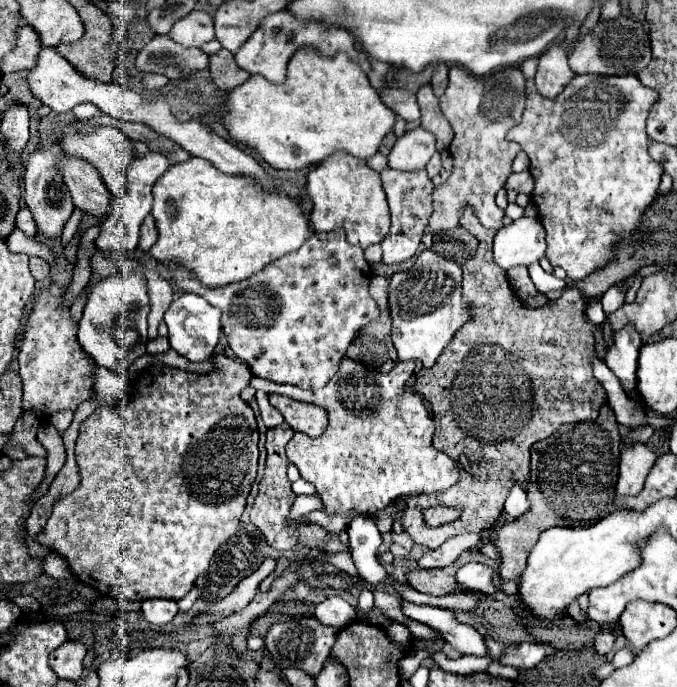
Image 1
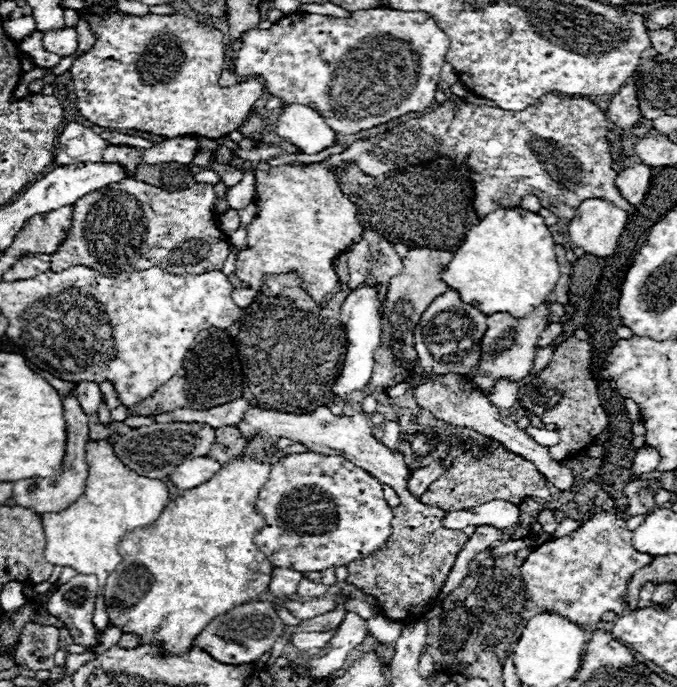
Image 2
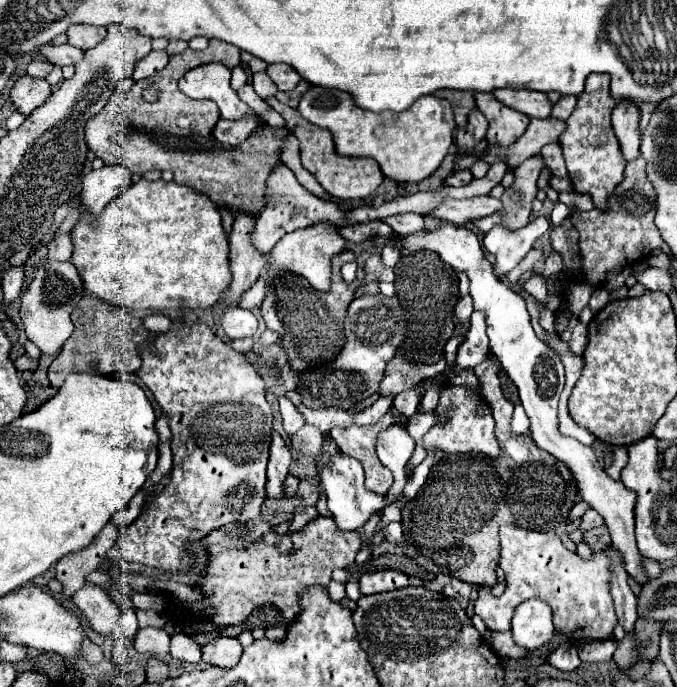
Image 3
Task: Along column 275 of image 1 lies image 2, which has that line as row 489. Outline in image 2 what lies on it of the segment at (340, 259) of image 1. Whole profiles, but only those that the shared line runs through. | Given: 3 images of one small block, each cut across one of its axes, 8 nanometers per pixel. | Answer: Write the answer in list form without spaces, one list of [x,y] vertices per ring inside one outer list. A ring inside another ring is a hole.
[[[314,452],[292,454],[272,466],[268,482],[262,486],[256,508],[264,514],[264,528],[256,534],[256,546],[266,554],[274,568],[314,572],[324,568],[346,566],[376,552],[392,532],[392,508],[384,500],[382,484],[366,470],[354,466],[342,456],[322,456]]]

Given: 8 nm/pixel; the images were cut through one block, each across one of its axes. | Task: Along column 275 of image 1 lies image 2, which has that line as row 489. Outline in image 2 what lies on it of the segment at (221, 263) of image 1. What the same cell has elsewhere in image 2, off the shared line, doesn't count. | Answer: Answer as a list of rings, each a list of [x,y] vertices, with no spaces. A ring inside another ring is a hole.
[[[250,456],[232,458],[222,464],[208,482],[170,500],[156,522],[126,534],[120,542],[120,556],[124,562],[110,574],[106,584],[106,598],[110,598],[106,600],[110,624],[120,626],[124,632],[136,632],[140,636],[140,644],[164,642],[166,654],[184,654],[208,622],[268,590],[272,564],[254,544],[254,534],[264,526],[264,516],[252,508],[260,488],[268,480],[268,474],[268,462],[260,462]]]

